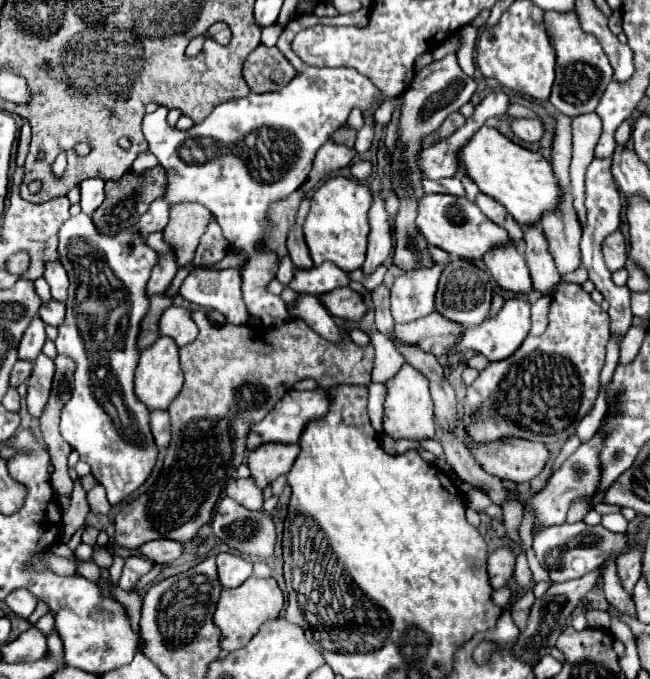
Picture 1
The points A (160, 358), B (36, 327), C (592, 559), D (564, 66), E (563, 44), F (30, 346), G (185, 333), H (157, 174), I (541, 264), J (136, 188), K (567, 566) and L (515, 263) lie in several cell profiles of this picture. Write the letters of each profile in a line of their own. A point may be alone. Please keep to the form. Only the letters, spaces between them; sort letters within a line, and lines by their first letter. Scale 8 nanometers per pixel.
A
B F
C K
D E
G
H J
I
L

